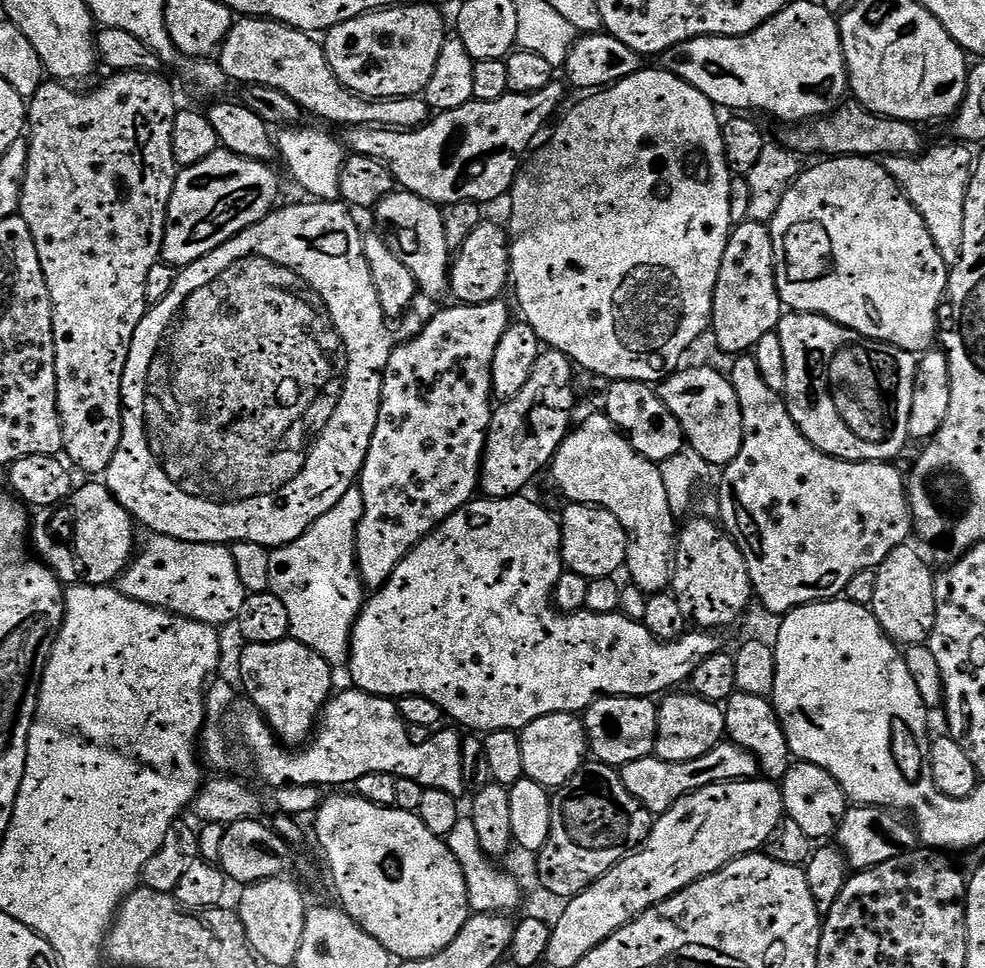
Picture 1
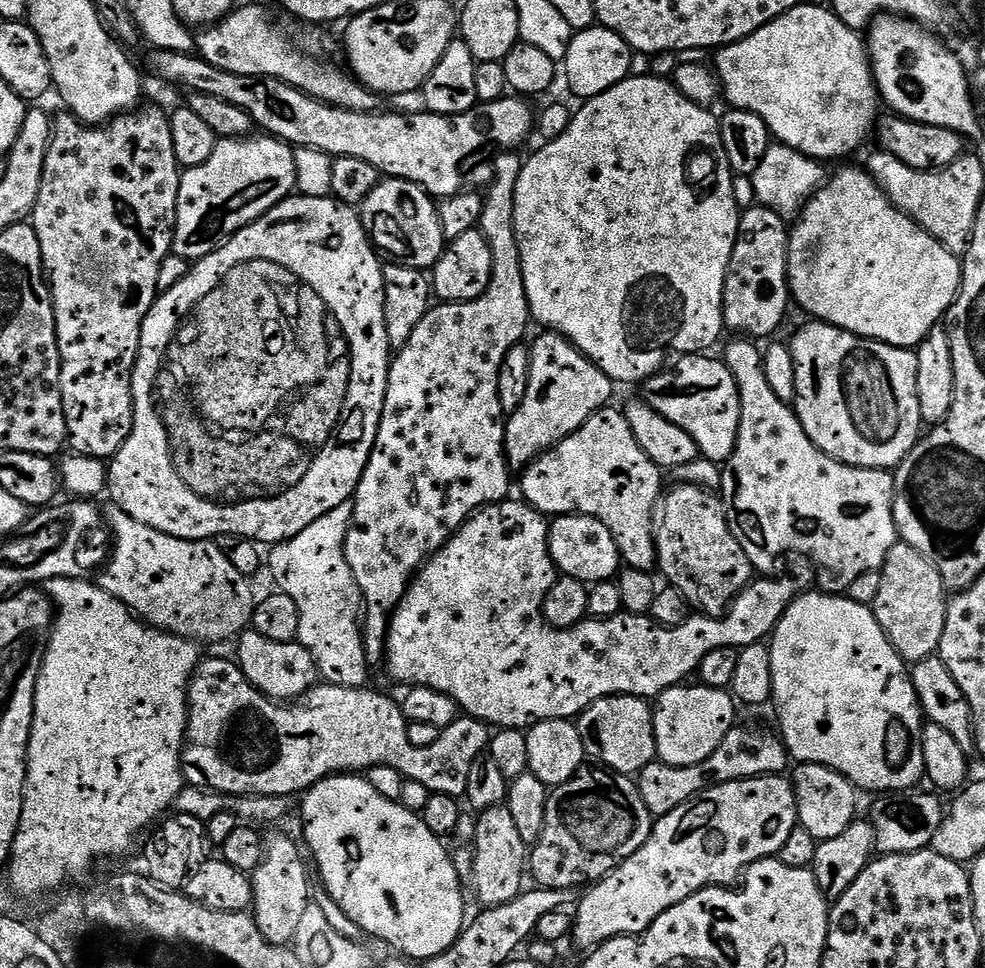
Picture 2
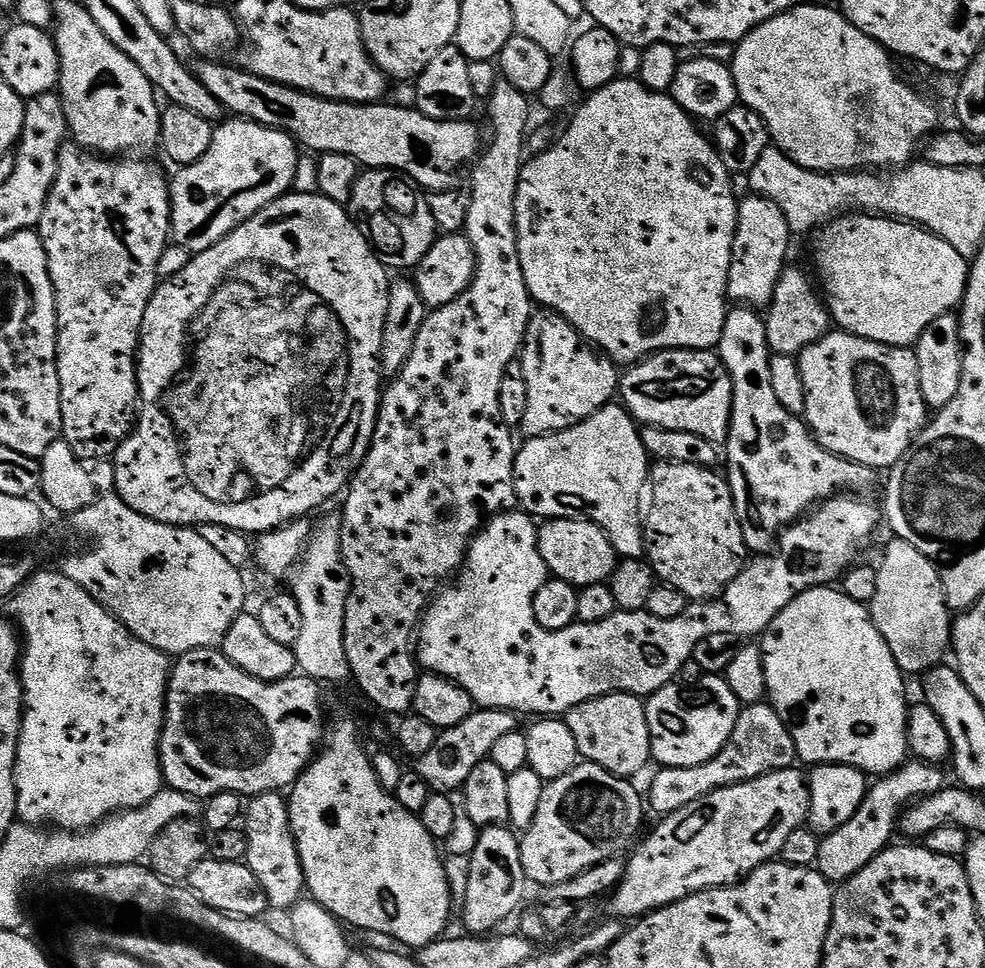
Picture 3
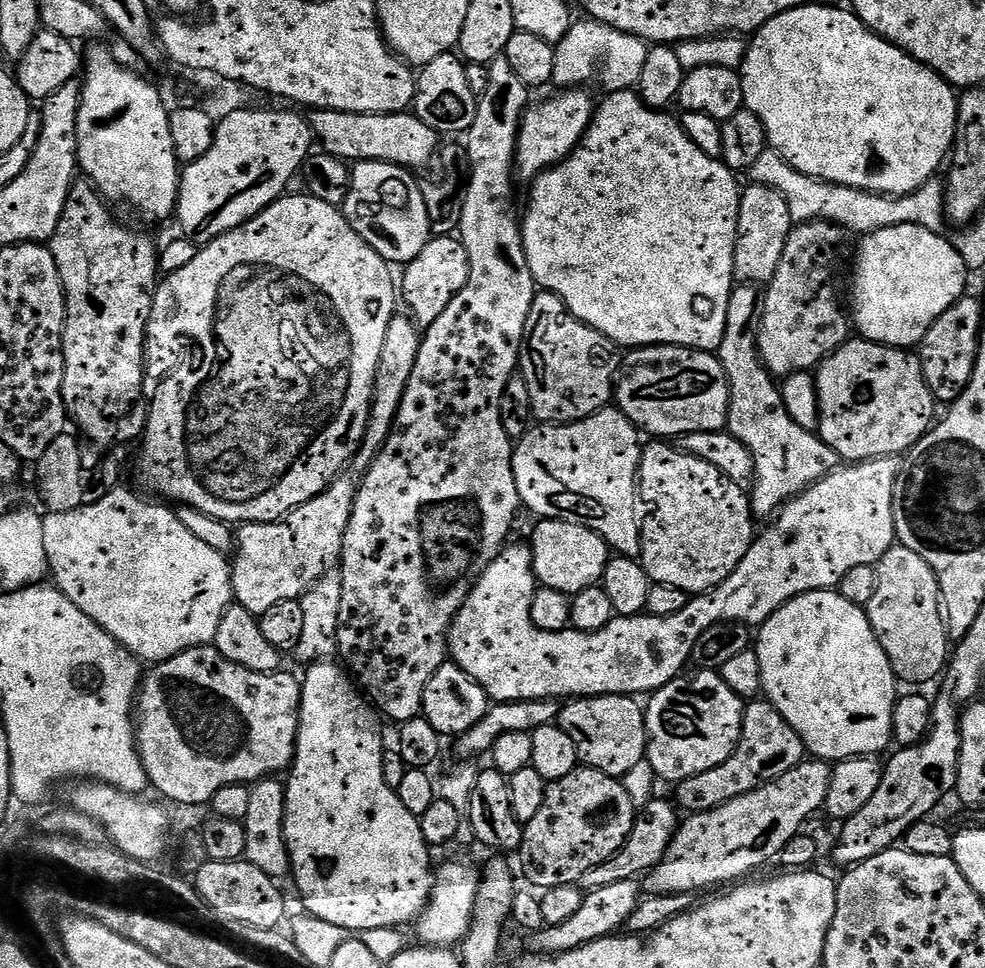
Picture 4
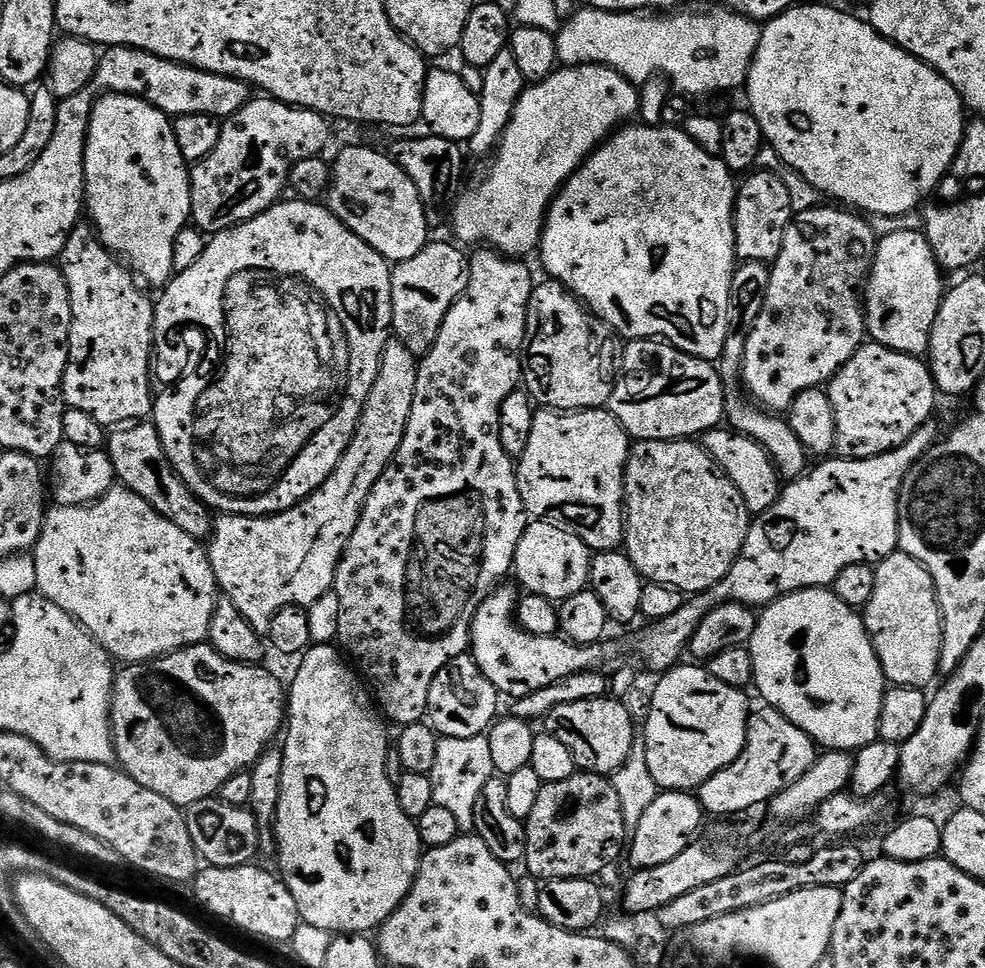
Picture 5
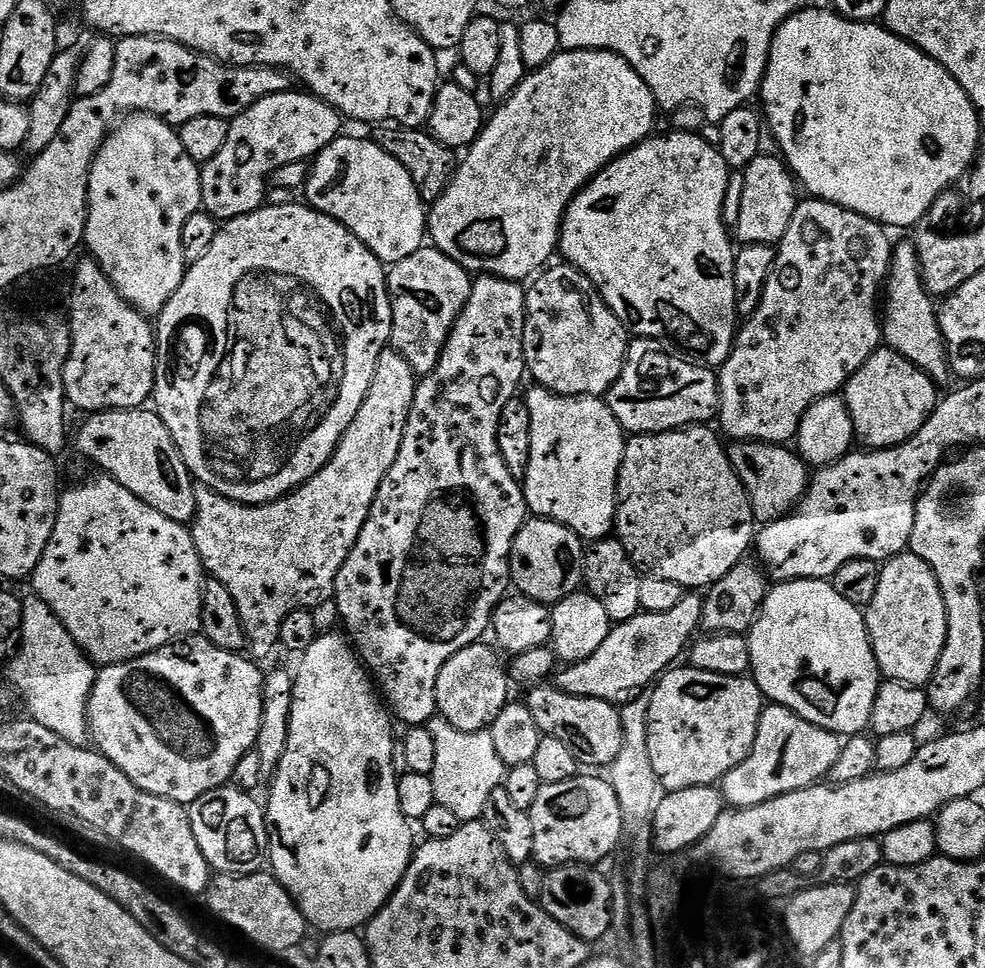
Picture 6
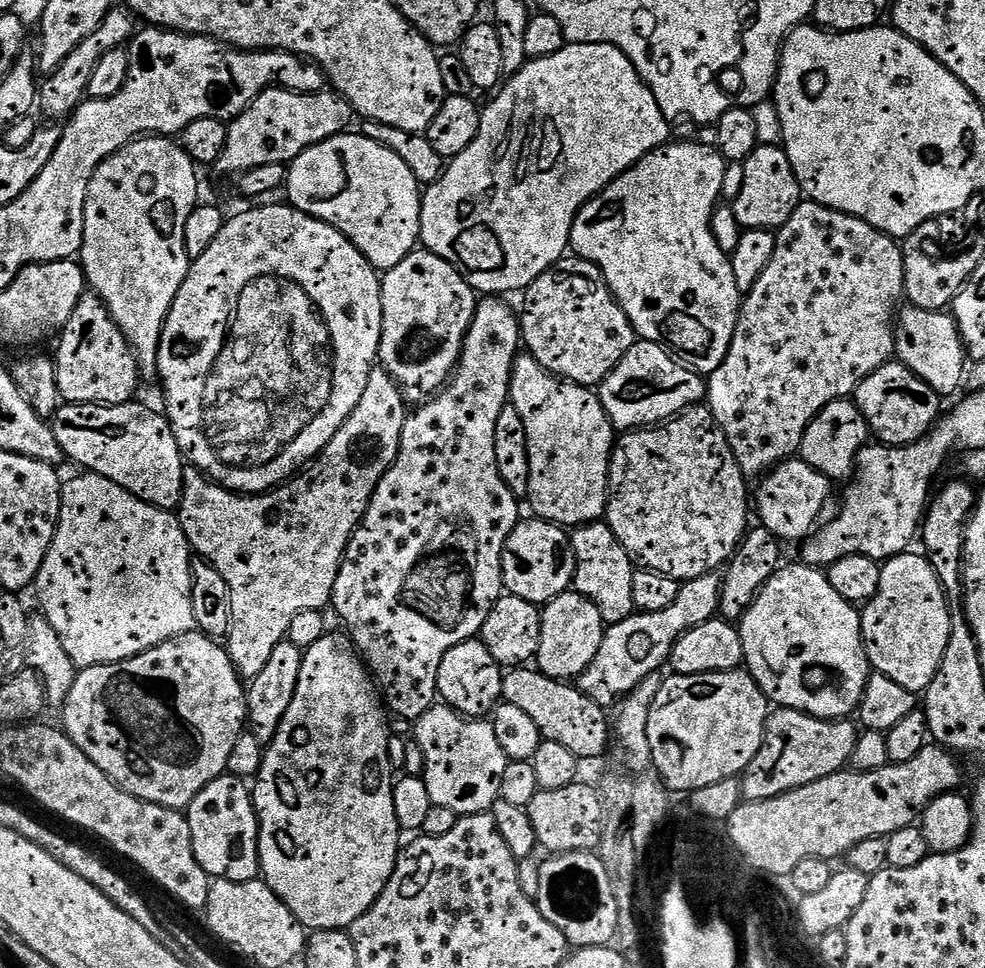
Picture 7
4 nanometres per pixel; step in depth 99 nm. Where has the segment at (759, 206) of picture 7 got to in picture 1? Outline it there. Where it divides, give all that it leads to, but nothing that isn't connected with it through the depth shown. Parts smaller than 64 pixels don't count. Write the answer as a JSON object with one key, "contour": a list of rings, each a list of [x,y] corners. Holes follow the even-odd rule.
{"contour":[[[744,220],[733,227],[726,254],[722,254],[722,266],[718,266],[710,336],[728,358],[743,356],[755,350],[766,334],[776,331],[781,315],[771,227],[757,220]]]}

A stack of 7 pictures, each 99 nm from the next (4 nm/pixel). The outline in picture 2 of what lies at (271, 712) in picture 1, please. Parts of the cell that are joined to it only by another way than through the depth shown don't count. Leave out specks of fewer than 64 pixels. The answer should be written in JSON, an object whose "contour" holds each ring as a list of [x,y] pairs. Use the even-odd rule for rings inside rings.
{"contour":[[[245,630],[238,637],[234,659],[242,674],[264,696],[277,702],[291,702],[315,688],[318,683],[316,659],[299,642],[273,642],[262,634]]]}

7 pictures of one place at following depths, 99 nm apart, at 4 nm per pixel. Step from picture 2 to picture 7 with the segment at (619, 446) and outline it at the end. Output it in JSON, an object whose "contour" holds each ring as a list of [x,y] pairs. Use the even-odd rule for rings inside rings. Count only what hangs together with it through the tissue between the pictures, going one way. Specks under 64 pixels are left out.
{"contour":[[[521,354],[516,357],[516,365],[512,371],[512,390],[510,393],[510,403],[522,414],[522,422],[526,422],[526,438],[528,439],[528,453],[530,454],[530,486],[528,487],[527,503],[532,503],[532,508],[537,517],[561,526],[583,526],[585,524],[595,524],[608,511],[608,465],[612,462],[614,445],[612,445],[612,435],[614,429],[612,419],[606,414],[602,406],[599,395],[591,387],[582,384],[571,384],[569,380],[562,380],[558,376],[552,375],[541,366],[534,357]]]}

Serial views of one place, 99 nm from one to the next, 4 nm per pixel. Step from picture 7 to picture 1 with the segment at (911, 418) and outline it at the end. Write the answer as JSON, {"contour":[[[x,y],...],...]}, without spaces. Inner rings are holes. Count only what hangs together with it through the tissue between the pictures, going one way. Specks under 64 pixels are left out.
{"contour":[[[785,311],[776,333],[786,357],[783,395],[789,414],[805,438],[820,452],[839,460],[895,461],[904,443],[910,440],[910,402],[914,398],[917,357],[892,344],[868,340],[862,334],[813,312]]]}

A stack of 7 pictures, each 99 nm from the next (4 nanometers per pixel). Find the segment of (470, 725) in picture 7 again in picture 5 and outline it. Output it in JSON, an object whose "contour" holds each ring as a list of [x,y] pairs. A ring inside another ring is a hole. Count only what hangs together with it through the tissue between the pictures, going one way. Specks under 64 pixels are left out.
{"contour":[[[487,735],[474,738],[440,738],[430,773],[434,786],[432,803],[443,806],[457,820],[461,833],[471,833],[476,826],[474,806],[478,802],[478,794],[482,794],[482,786],[490,782],[495,772],[494,757],[490,754]]]}

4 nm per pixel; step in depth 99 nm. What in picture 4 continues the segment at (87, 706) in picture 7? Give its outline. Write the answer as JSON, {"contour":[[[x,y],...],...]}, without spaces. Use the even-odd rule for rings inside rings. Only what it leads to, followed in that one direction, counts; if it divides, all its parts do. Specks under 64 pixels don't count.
{"contour":[[[214,646],[203,648],[191,648],[182,654],[178,654],[169,660],[149,667],[143,673],[140,681],[140,691],[138,693],[138,723],[136,729],[136,749],[140,751],[142,766],[148,775],[149,785],[157,788],[168,800],[173,800],[176,804],[204,804],[207,805],[218,794],[222,786],[231,784],[247,784],[249,786],[257,780],[275,777],[285,770],[291,769],[292,762],[296,758],[296,735],[298,734],[298,722],[300,721],[300,685],[301,681],[296,680],[287,670],[278,672],[267,672],[258,674],[254,670],[246,670],[242,666],[234,666]]]}

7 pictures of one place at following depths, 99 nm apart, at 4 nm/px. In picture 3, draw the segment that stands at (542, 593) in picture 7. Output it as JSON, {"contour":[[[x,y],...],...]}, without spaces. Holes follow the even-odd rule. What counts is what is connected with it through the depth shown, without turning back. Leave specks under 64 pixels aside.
{"contour":[[[548,520],[541,523],[539,529],[540,553],[555,579],[582,589],[605,583],[616,569],[618,557],[614,546],[597,524],[589,520]]]}

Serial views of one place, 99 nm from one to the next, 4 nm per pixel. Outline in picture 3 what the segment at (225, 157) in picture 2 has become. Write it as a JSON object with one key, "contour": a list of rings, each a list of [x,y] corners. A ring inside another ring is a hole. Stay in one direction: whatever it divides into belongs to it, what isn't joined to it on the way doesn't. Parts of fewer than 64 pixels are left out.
{"contour":[[[228,118],[217,123],[210,150],[206,150],[198,162],[183,165],[177,171],[180,173],[171,177],[170,236],[174,244],[185,248],[188,254],[210,250],[210,246],[292,188],[300,157],[296,141],[277,128],[243,118]]]}

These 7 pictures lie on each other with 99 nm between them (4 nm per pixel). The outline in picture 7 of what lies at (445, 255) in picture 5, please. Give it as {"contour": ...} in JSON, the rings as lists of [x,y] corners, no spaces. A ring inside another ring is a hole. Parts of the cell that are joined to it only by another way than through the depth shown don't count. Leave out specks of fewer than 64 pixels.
{"contour":[[[417,250],[410,253],[398,266],[383,273],[380,285],[380,305],[384,311],[384,329],[380,339],[379,363],[396,379],[409,401],[424,402],[447,385],[460,360],[464,339],[472,325],[478,303],[477,293],[451,262],[436,252]]]}

